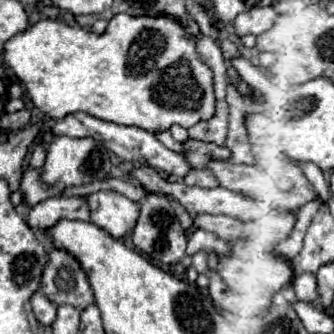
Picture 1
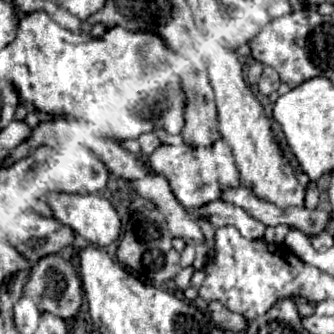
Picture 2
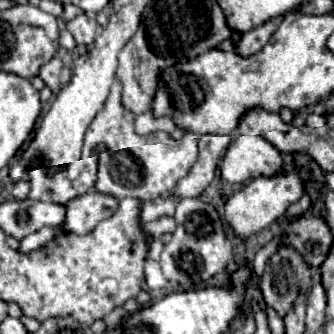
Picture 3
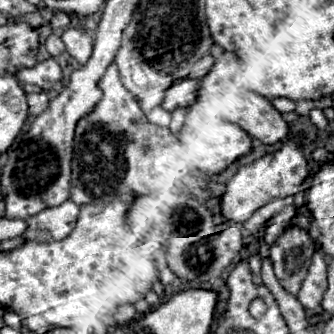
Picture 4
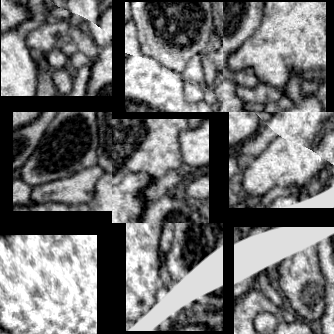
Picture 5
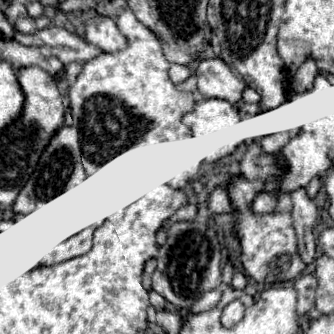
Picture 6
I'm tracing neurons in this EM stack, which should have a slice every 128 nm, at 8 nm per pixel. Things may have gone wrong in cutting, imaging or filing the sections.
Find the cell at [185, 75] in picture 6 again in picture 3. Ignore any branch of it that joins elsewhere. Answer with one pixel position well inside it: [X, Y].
[145, 123]

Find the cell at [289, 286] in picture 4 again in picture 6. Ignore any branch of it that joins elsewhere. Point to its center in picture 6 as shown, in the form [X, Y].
[268, 245]

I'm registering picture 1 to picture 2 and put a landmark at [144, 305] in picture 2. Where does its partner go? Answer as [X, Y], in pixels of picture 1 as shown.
[149, 295]

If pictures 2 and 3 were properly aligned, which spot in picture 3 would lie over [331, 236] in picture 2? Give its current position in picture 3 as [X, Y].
[3, 231]

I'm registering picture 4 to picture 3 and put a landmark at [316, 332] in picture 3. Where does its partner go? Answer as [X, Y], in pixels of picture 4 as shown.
[327, 317]

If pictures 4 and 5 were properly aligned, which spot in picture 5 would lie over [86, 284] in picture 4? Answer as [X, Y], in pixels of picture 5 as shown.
[67, 289]

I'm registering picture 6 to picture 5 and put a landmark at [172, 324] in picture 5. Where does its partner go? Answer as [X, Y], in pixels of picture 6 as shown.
[149, 328]

